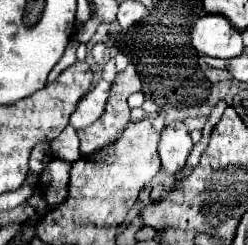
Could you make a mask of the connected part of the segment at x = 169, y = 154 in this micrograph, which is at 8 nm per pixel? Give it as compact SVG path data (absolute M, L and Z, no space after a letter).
M175 121L163 129L161 143L159 143L159 157L163 163L163 171L177 173L183 169L193 141L189 137L189 129L183 121Z

